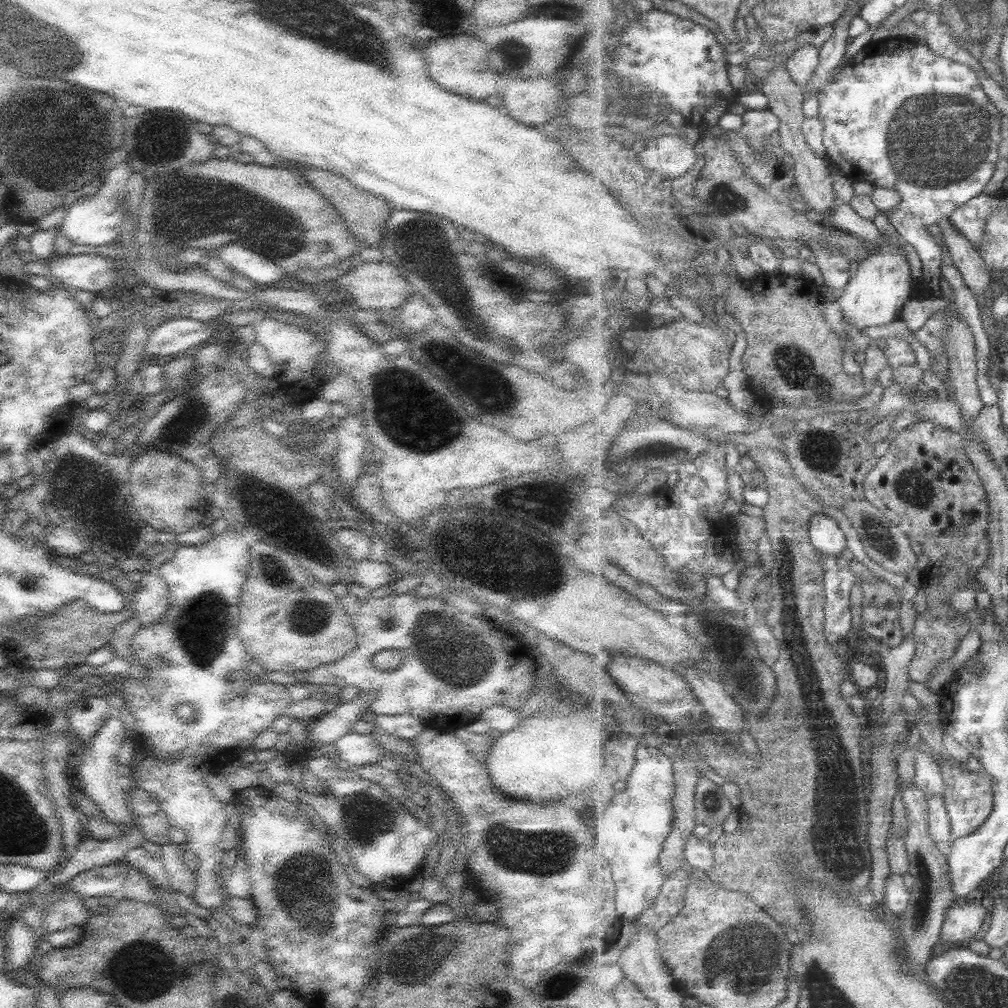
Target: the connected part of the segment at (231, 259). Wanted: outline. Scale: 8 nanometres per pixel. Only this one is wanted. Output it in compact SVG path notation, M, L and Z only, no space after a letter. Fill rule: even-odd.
M230 242L216 250L220 259L232 268L235 274L241 273L250 278L258 287L270 287L285 276L285 271L270 258L256 253L242 244Z

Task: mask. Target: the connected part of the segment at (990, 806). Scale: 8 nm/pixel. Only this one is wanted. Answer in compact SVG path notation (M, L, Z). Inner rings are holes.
M949 759L943 764L944 779L946 779L947 807L953 825L953 841L956 839L974 835L994 813L996 806L995 793L989 791L989 786L994 783L990 775L970 771Z

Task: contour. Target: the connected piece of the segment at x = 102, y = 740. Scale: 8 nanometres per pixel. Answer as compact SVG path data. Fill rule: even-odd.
M114 713L109 720L100 728L96 737L91 740L91 744L86 752L81 754L82 765L78 767L79 784L82 785L84 793L100 807L104 817L111 823L124 826L124 831L131 826L133 814L126 804L127 792L124 789L123 780L118 775L119 761L118 755L128 731L124 722L120 720L120 713Z

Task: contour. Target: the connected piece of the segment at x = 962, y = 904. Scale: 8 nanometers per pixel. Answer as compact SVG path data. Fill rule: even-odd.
M978 896L957 902L947 914L940 949L974 940L974 936L982 930L988 916L990 916L990 910L981 903Z

